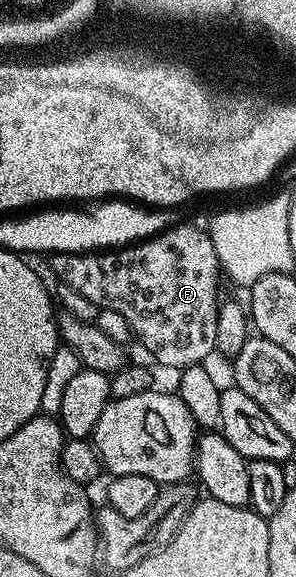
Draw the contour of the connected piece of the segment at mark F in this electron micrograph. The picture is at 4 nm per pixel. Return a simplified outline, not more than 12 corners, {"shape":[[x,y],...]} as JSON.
{"shape":[[178,223],[54,253],[56,280],[119,311],[159,364],[214,356],[223,270]]}

